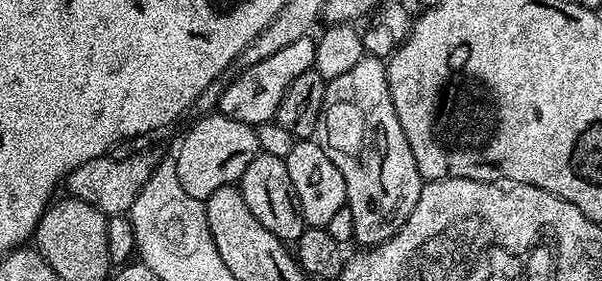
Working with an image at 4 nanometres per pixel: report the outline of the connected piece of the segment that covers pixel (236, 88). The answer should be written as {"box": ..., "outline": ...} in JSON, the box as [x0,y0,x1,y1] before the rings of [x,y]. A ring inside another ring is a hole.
{"box":[218,37,315,125],"outline":[[[304,37],[293,41],[293,45],[285,45],[285,49],[273,53],[273,57],[265,57],[265,61],[257,61],[257,65],[242,68],[238,72],[240,75],[224,86],[219,98],[218,114],[252,125],[272,122],[281,105],[281,97],[285,97],[285,89],[289,89],[289,85],[293,85],[301,73],[312,70],[314,66],[315,39]]]}

